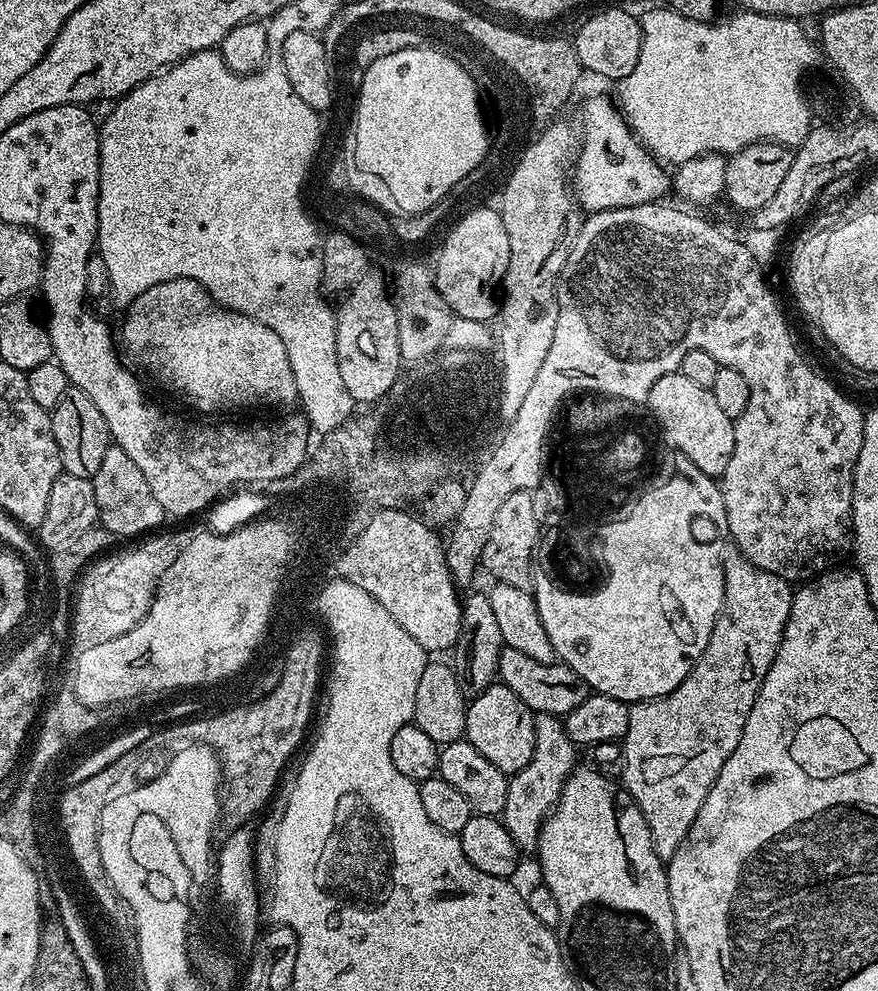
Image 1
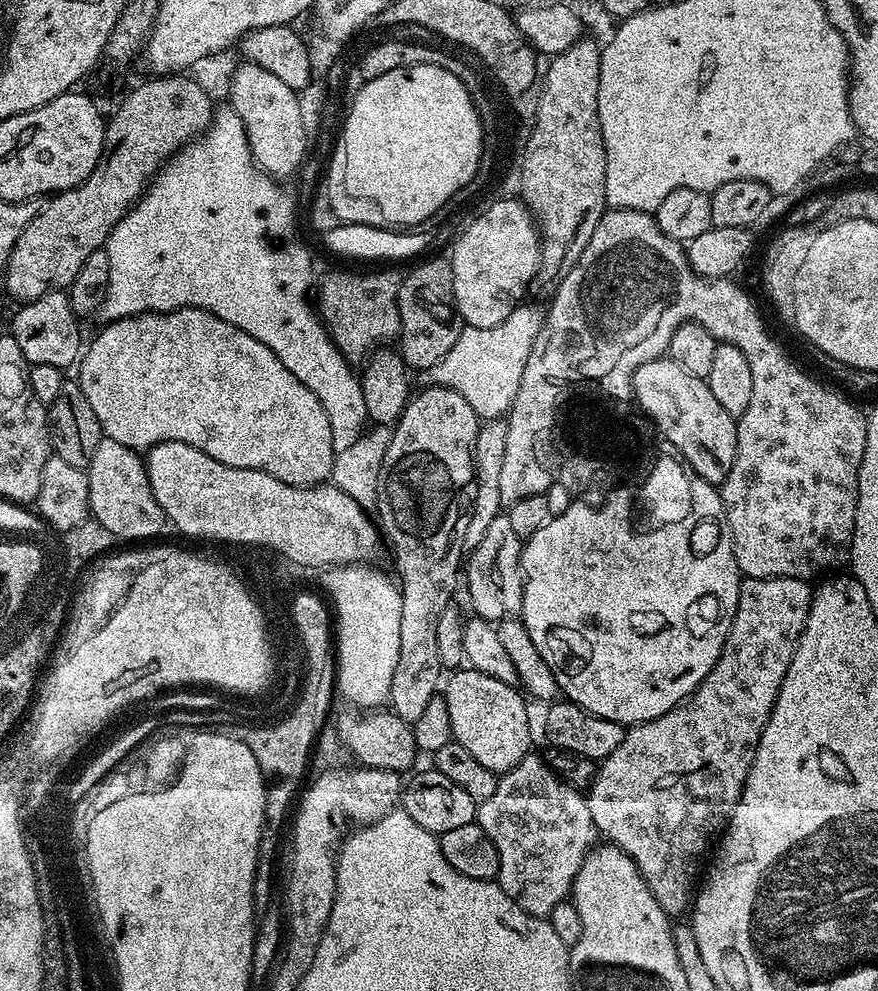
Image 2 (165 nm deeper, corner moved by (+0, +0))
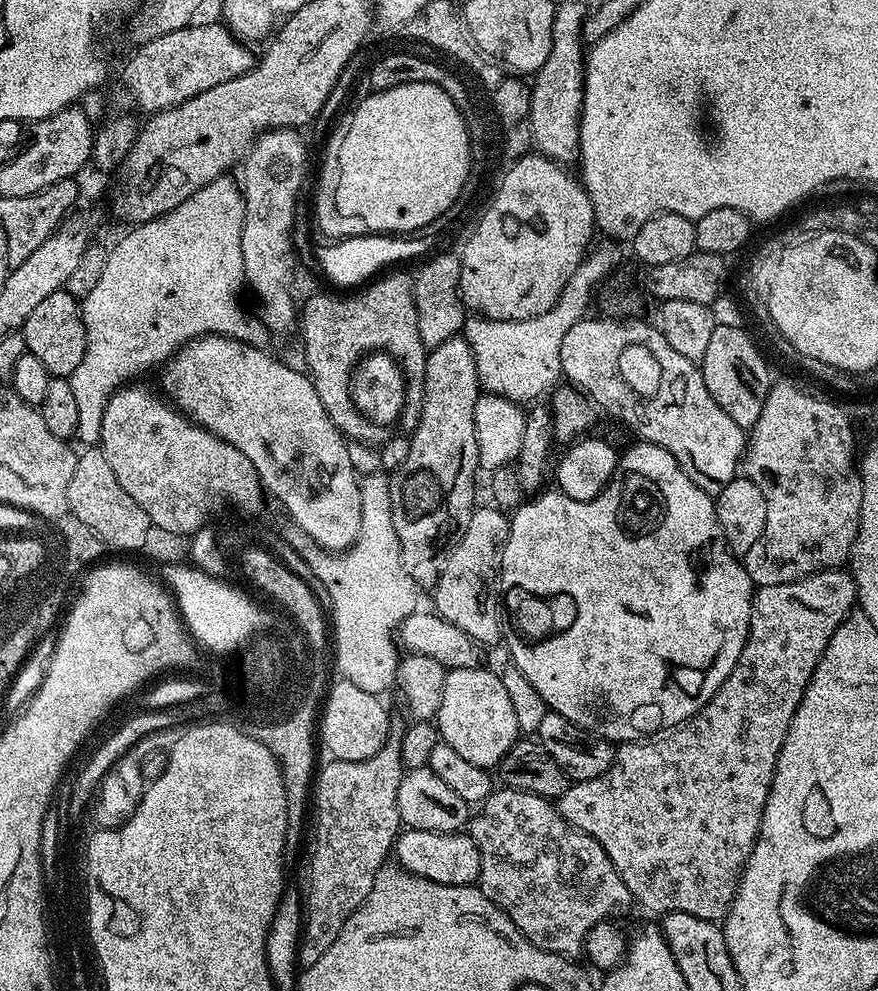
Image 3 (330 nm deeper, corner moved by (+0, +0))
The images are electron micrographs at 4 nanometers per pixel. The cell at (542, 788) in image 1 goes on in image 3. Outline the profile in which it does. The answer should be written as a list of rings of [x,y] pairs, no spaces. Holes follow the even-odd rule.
[[[500,786],[488,795],[488,799],[483,804],[479,805],[478,812],[480,812],[480,816],[473,815],[466,828],[467,835],[471,836],[473,842],[478,846],[480,855],[478,886],[484,891],[486,898],[490,898],[490,902],[497,904],[508,915],[510,922],[514,922],[514,926],[518,926],[518,930],[523,936],[539,951],[558,954],[562,958],[579,957],[584,950],[584,935],[596,924],[605,923],[612,918],[615,912],[620,912],[627,904],[633,903],[630,890],[626,890],[626,882],[622,882],[618,870],[614,870],[614,862],[610,862],[606,850],[602,850],[600,843],[594,838],[590,838],[590,834],[578,831],[573,824],[567,824],[560,816],[559,807],[549,797]]]

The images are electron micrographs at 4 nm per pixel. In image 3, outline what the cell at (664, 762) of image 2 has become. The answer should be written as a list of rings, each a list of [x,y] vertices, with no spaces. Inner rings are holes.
[[[827,568],[825,572],[815,572],[813,576],[804,576],[801,580],[786,582],[778,586],[757,587],[752,594],[752,609],[750,610],[750,626],[748,637],[742,646],[742,654],[738,654],[738,662],[734,670],[718,686],[714,698],[702,706],[684,724],[677,728],[669,728],[666,732],[657,732],[642,740],[629,740],[621,743],[616,748],[616,757],[610,767],[598,778],[581,780],[569,783],[568,789],[558,798],[560,816],[567,824],[573,824],[580,832],[590,834],[606,850],[610,862],[614,862],[614,870],[626,882],[626,890],[630,890],[633,901],[652,912],[667,914],[681,912],[682,914],[694,914],[694,918],[703,920],[723,921],[728,914],[728,908],[736,893],[736,886],[740,882],[740,873],[744,870],[744,864],[750,858],[750,854],[756,845],[756,837],[760,835],[760,823],[762,822],[762,810],[766,804],[766,798],[770,792],[774,770],[778,762],[778,754],[782,750],[782,742],[790,730],[790,722],[802,702],[802,694],[806,694],[806,686],[838,626],[847,617],[851,616],[857,607],[856,583],[851,571],[838,568]]]

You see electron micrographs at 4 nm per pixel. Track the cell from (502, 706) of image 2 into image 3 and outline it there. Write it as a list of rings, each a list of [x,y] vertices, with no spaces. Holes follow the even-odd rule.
[[[487,667],[478,668],[453,668],[446,678],[446,686],[442,690],[442,706],[437,710],[434,723],[439,731],[440,739],[445,744],[454,746],[462,758],[467,758],[469,762],[474,762],[474,766],[492,770],[499,765],[503,758],[518,742],[521,735],[518,726],[518,718],[514,718],[514,705],[506,695],[506,686],[502,686],[499,675],[494,671],[487,672]]]

